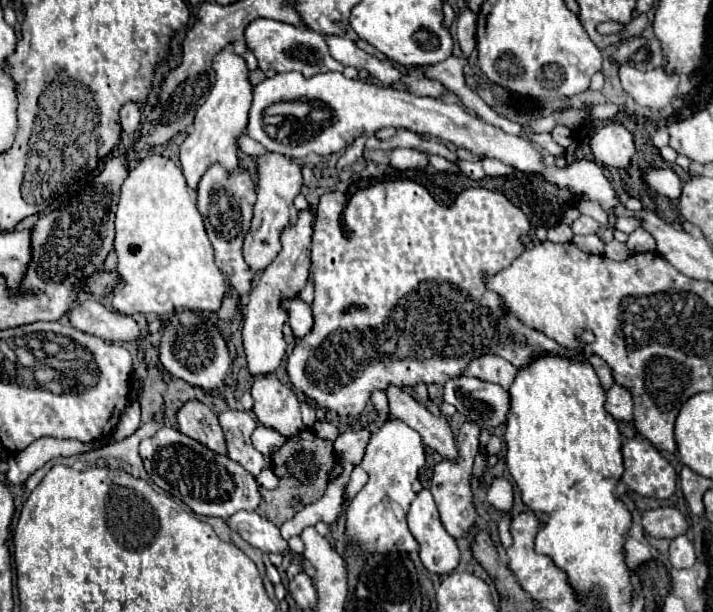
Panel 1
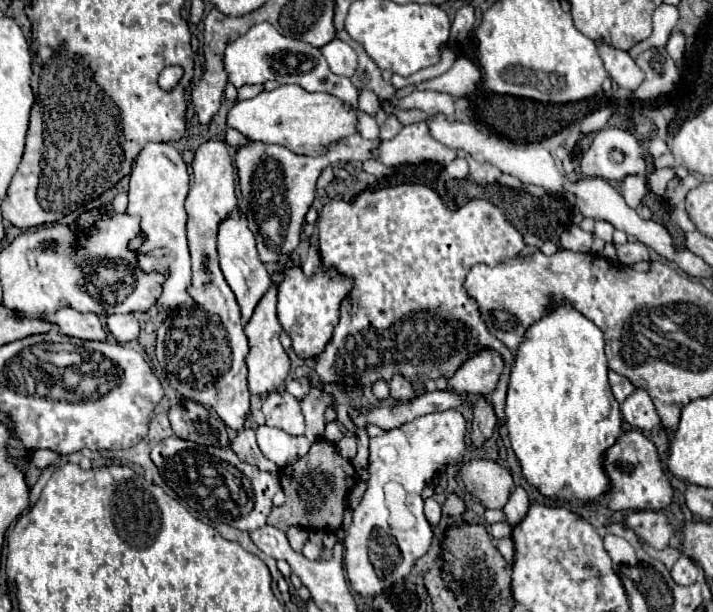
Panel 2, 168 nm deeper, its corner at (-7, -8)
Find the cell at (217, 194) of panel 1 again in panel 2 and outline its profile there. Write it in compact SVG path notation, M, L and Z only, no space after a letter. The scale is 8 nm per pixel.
M243 213L241 215L229 215L227 219L223 219L219 223L217 253L219 253L219 265L221 265L221 271L225 275L225 281L231 287L231 291L235 293L237 303L241 307L243 323L247 323L249 317L253 315L255 305L259 303L259 299L265 295L265 291L271 285L271 277L269 277L267 269L257 257L255 239L253 239L253 233L247 227L247 215L243 215Z

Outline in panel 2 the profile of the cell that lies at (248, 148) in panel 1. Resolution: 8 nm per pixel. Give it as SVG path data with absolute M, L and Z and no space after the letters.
M227 129L227 133L225 133L225 141L227 141L231 147L235 147L235 149L249 145L247 137L245 137L245 135L241 135L241 133L239 133L239 131L235 131L235 129Z

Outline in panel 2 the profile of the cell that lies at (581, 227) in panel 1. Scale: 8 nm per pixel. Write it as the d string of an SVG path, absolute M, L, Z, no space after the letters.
M577 225L569 227L567 231L561 233L561 247L563 249L569 249L569 251L583 251L583 253L589 253L591 251L591 245L593 245L593 233L587 233L583 229L579 229Z

